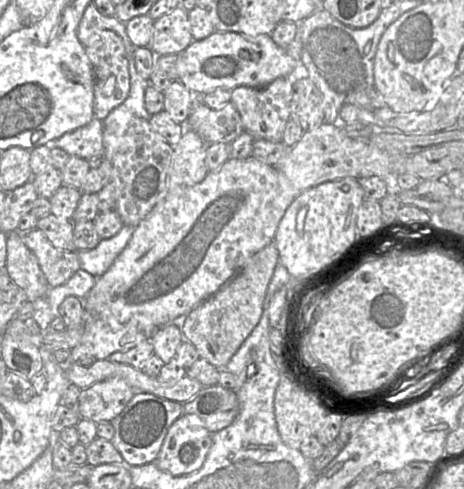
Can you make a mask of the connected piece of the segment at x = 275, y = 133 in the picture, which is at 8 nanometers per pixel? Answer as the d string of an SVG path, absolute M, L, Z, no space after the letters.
M294 76L277 78L261 88L239 86L231 90L231 102L240 114L244 130L255 139L282 142L286 124L291 117L290 105Z

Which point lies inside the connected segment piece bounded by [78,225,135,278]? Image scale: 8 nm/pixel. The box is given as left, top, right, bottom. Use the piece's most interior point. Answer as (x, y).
(96, 261)

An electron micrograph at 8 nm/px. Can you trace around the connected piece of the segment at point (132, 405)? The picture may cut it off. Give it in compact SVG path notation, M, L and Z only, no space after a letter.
M136 391L124 410L111 421L114 427L111 442L121 454L126 466L155 463L170 426L183 414L182 403Z

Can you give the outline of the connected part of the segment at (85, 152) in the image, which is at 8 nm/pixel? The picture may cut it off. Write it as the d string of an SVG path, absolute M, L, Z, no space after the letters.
M94 118L87 125L65 133L50 144L59 147L70 156L91 159L103 152L103 122Z

